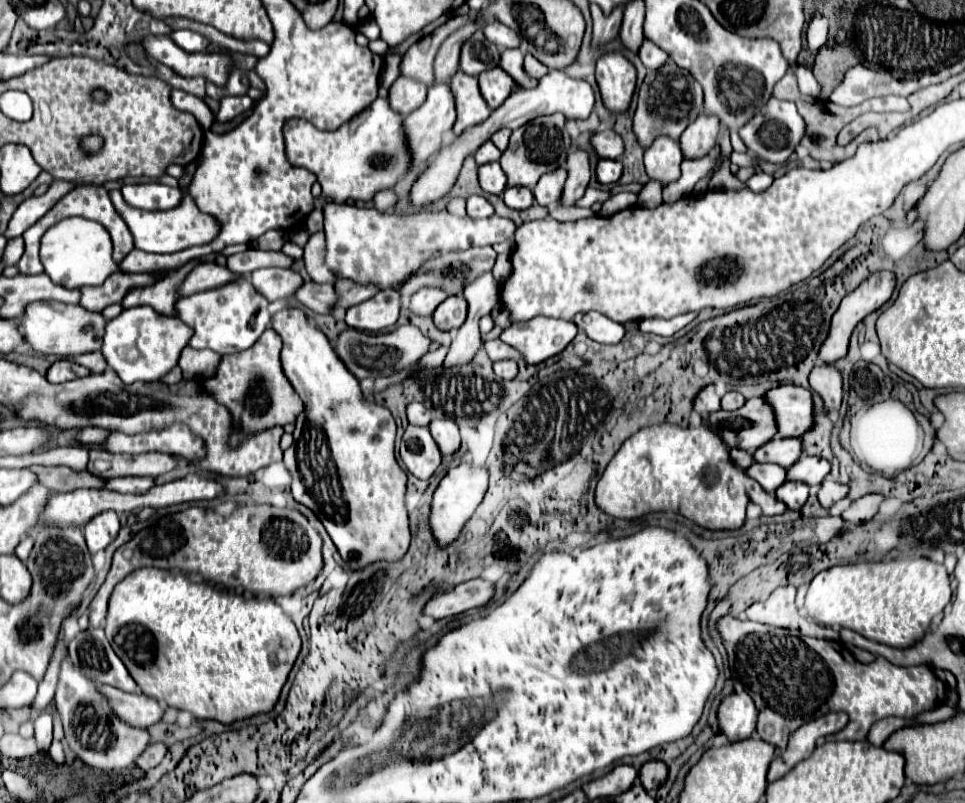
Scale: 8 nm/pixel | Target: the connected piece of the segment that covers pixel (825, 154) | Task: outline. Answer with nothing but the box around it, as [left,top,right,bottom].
[773,70,911,163]

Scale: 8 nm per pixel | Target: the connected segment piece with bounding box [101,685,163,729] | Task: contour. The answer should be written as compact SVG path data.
M103 685L101 691L109 695L109 703L113 703L113 711L117 711L117 715L121 715L121 719L125 719L125 723L133 723L133 727L149 729L151 725L155 725L163 719L161 705L143 693L141 695L125 693L125 691L109 687L109 685Z

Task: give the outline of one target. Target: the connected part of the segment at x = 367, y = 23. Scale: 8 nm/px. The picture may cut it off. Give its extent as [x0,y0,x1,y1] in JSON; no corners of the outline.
[357,17,379,39]

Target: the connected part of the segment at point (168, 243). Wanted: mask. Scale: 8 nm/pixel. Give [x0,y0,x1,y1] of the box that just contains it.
[109,191,217,253]

